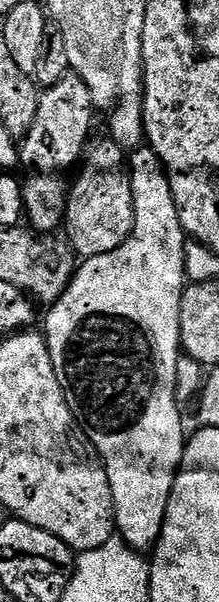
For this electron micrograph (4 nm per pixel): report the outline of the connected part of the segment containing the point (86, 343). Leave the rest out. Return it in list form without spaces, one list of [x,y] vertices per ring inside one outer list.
[[[141,144],[131,151],[130,157],[127,159],[128,168],[130,171],[130,188],[132,189],[132,195],[134,196],[134,224],[132,225],[132,231],[130,236],[125,242],[118,248],[114,248],[114,252],[106,252],[102,256],[94,256],[93,258],[85,258],[77,265],[76,273],[73,274],[70,284],[66,288],[66,292],[62,292],[62,296],[57,302],[53,302],[48,314],[44,318],[44,327],[42,327],[42,333],[44,339],[48,341],[48,347],[50,348],[50,360],[54,360],[54,376],[58,376],[58,384],[62,384],[62,392],[66,396],[66,404],[70,404],[70,412],[76,417],[76,423],[84,429],[84,435],[90,440],[90,444],[98,452],[98,456],[102,460],[102,464],[106,468],[106,476],[110,480],[110,492],[114,496],[114,516],[116,517],[116,534],[131,550],[138,550],[141,552],[148,552],[155,547],[156,542],[160,539],[160,533],[162,532],[162,524],[166,520],[166,508],[170,504],[170,492],[174,488],[174,480],[177,474],[180,473],[180,464],[184,460],[184,448],[186,445],[186,433],[184,434],[184,418],[180,415],[180,406],[176,403],[176,377],[180,374],[180,358],[182,359],[182,347],[180,345],[180,309],[182,308],[182,296],[184,295],[184,288],[186,285],[186,275],[184,273],[184,244],[186,241],[186,235],[182,224],[178,220],[178,208],[174,204],[174,196],[170,192],[170,180],[168,179],[168,173],[164,170],[162,160],[156,155],[151,146],[147,144]]]

